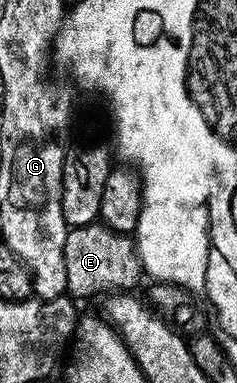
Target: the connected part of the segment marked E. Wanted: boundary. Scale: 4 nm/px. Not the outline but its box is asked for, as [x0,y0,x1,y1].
[65,221,145,300]

